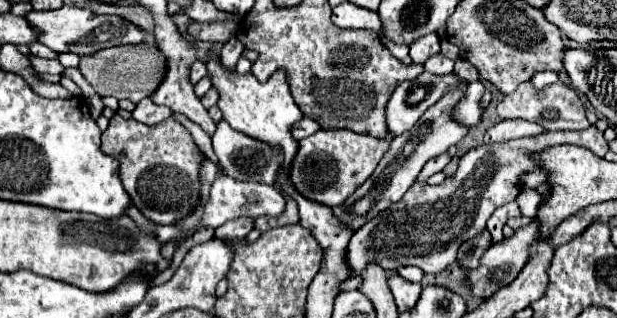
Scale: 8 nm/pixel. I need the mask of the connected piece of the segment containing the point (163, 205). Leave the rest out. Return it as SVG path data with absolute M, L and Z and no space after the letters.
M114 116L110 120L110 126L106 132L102 132L102 152L116 158L120 162L120 180L124 190L128 192L132 204L150 220L160 226L172 226L172 222L178 222L184 218L184 214L192 212L192 206L200 202L200 148L194 144L192 134L174 118L164 120L156 128L150 128L146 124L136 122L134 118L124 120L122 116Z

